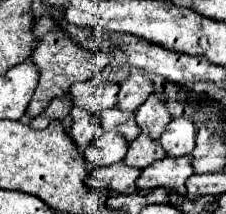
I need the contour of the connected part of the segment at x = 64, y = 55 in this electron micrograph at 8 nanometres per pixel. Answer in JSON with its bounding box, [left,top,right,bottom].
[25,17,111,119]

